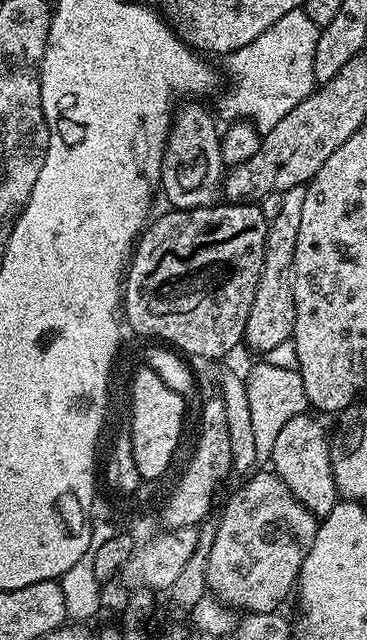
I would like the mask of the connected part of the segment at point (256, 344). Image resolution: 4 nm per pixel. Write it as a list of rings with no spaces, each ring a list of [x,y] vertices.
[[[299,185],[287,189],[283,195],[279,214],[268,222],[262,275],[258,279],[258,291],[254,291],[254,307],[250,307],[250,315],[246,319],[243,344],[249,345],[256,355],[263,355],[278,343],[292,339],[294,331],[296,312],[292,290],[292,268],[294,247],[298,247],[298,227],[302,224],[302,203],[306,203],[306,188]]]

